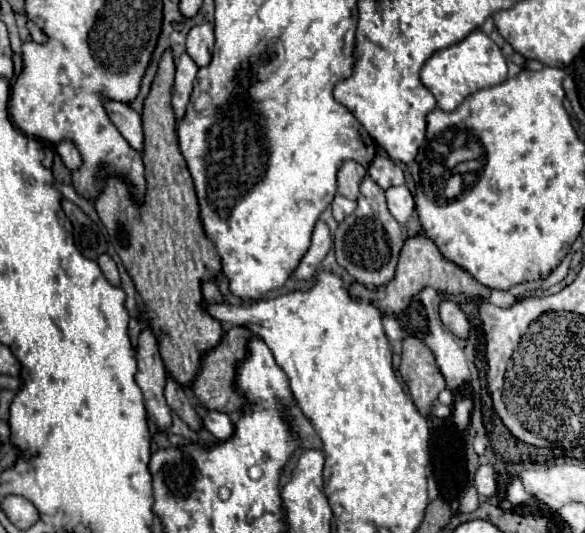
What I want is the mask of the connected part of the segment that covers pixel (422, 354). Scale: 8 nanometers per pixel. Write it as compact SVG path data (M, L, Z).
M418 336L404 338L400 374L402 380L408 384L414 404L424 416L428 416L432 402L446 388L446 380L436 364L434 352L424 344L422 338Z

